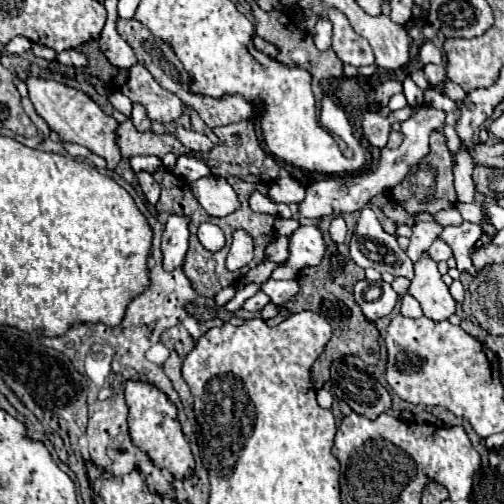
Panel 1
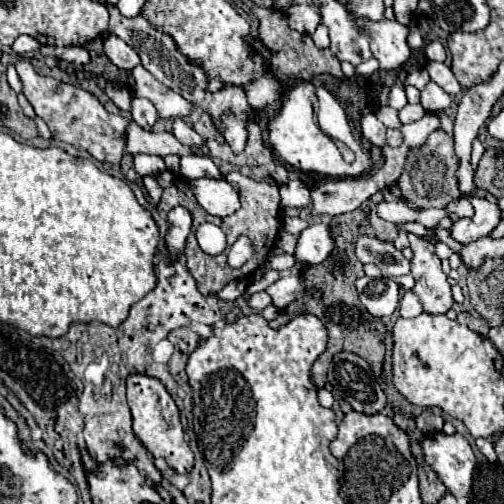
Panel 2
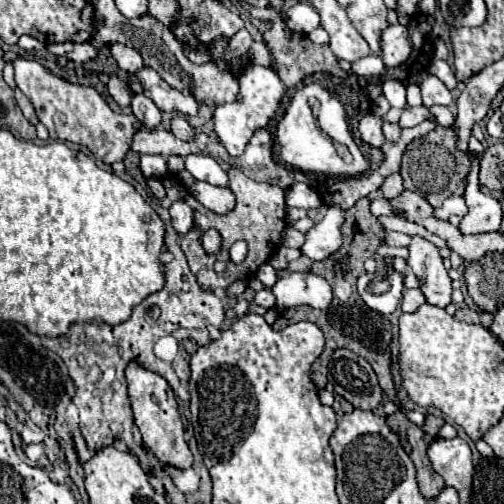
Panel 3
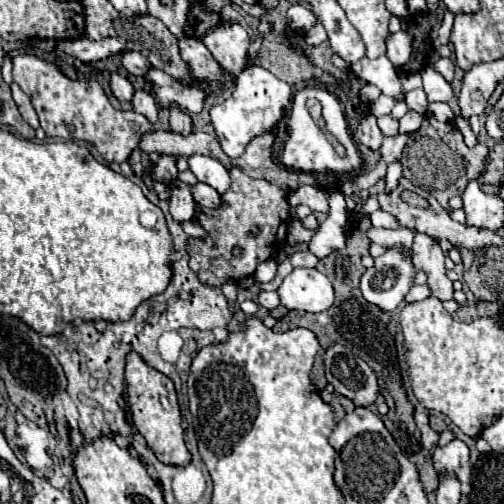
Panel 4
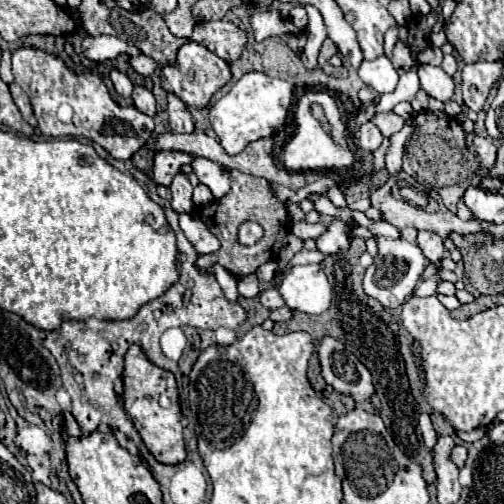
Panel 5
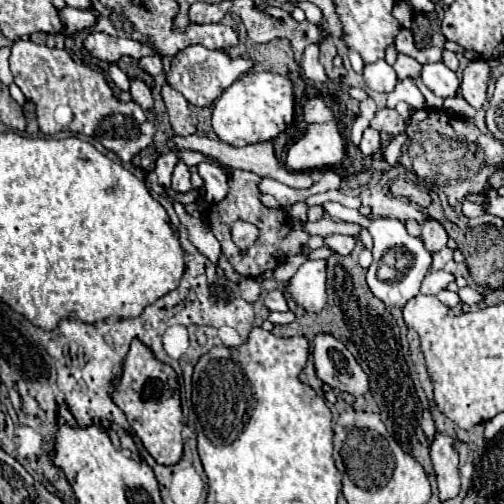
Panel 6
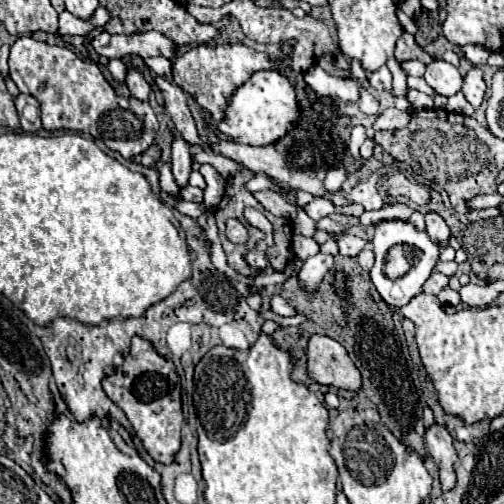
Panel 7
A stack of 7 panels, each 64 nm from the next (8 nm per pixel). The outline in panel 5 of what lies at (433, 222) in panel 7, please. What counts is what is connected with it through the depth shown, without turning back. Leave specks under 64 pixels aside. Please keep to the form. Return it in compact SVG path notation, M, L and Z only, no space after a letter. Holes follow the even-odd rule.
M418 232L416 244L422 248L422 254L426 257L428 263L436 263L442 260L445 251L444 240L438 234L432 232Z

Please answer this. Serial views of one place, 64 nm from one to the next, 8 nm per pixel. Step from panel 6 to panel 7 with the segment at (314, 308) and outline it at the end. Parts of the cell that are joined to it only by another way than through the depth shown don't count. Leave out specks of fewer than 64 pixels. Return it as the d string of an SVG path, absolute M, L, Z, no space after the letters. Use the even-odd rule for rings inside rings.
M316 254L308 260L304 260L304 266L298 272L298 284L306 294L314 294L324 278L324 274L332 266L332 256L328 254Z

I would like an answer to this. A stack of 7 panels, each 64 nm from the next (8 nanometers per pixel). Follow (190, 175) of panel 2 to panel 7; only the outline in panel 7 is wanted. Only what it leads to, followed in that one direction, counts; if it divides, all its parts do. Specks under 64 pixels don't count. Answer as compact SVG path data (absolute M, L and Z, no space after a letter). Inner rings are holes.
M202 164L200 166L200 174L204 176L206 180L206 190L204 190L204 206L208 210L216 208L216 204L220 204L220 198L224 194L224 186L226 186L226 180L218 174L218 170L210 164Z

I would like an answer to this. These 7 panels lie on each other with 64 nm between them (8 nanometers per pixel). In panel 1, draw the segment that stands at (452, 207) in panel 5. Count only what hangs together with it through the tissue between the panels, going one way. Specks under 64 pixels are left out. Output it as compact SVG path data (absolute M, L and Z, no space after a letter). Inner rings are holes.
M434 132L430 136L430 154L418 164L418 170L414 170L390 192L392 200L398 202L408 214L418 214L418 212L440 212L446 208L452 208L456 204L456 192L452 186L452 154L446 148L446 138L442 132Z

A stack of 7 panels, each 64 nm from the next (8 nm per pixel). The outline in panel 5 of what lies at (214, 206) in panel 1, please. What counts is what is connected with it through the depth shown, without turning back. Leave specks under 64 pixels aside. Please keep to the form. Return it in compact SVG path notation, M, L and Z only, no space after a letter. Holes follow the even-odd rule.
M198 184L198 186L194 188L194 204L196 204L198 208L200 208L200 206L208 206L212 200L214 200L214 196L212 196L212 192L210 192L208 186Z

